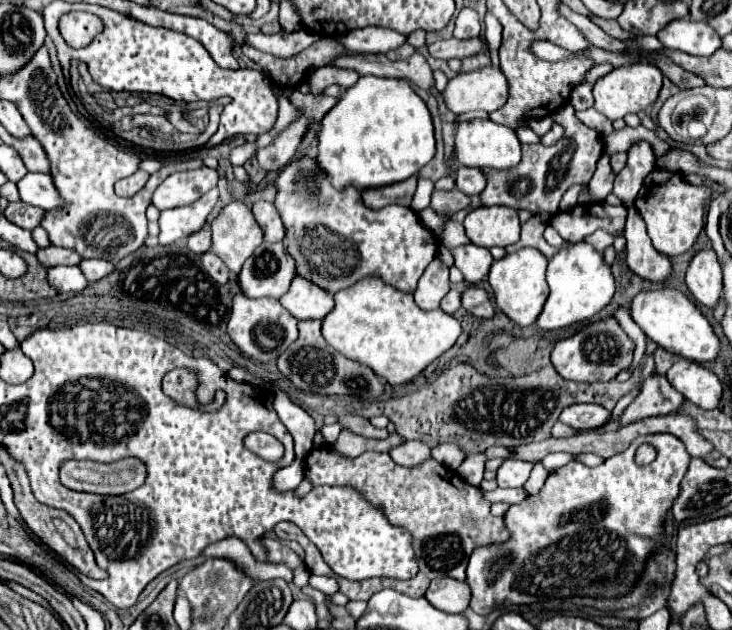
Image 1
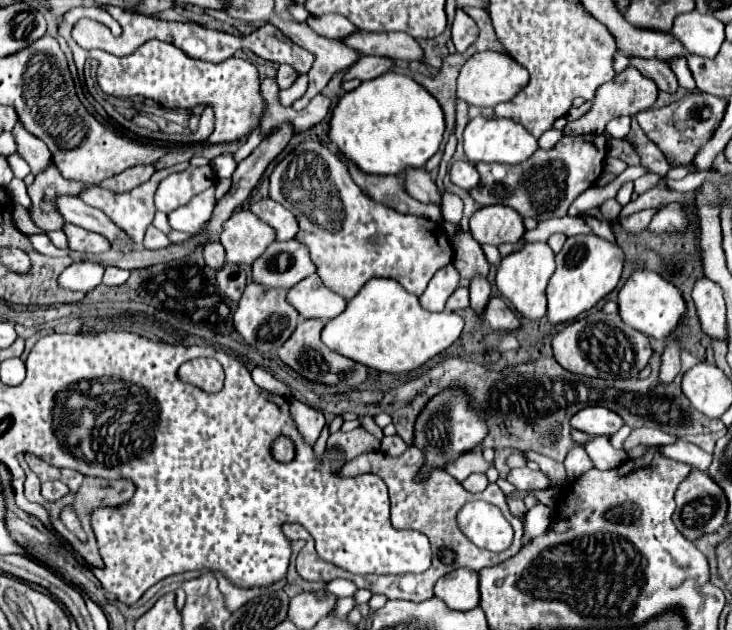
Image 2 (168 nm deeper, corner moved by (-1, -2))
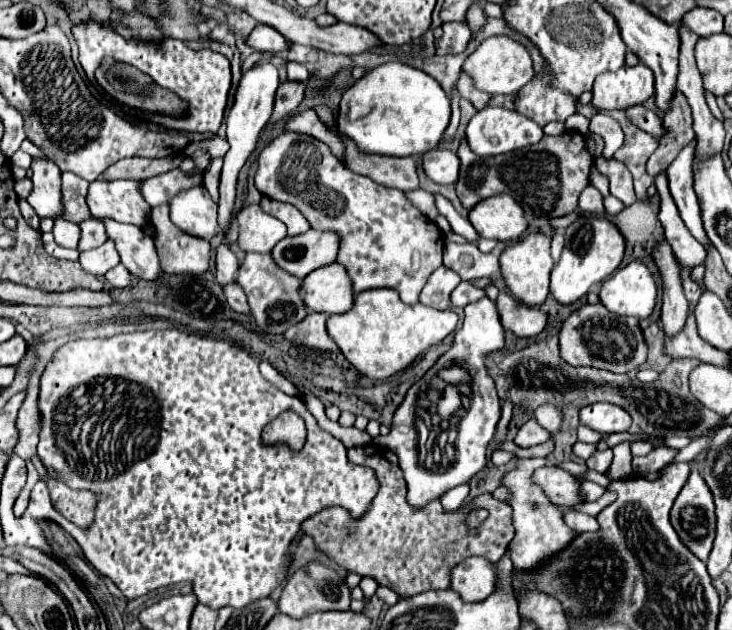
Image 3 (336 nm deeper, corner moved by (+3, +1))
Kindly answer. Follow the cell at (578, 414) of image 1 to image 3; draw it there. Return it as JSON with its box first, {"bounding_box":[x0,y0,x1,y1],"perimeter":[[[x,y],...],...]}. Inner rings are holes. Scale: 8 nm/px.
{"bounding_box":[580,402,632,434],"perimeter":[[[596,402],[580,410],[580,422],[594,428],[596,432],[602,434],[612,434],[612,432],[626,432],[632,424],[630,414],[608,402]]]}

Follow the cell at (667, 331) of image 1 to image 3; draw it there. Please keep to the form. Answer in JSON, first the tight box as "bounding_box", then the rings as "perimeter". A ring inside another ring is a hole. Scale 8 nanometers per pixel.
{"bounding_box":[600,262,656,318],"perimeter":[[[630,262],[602,282],[600,302],[614,314],[648,318],[656,304],[656,284],[644,262]]]}

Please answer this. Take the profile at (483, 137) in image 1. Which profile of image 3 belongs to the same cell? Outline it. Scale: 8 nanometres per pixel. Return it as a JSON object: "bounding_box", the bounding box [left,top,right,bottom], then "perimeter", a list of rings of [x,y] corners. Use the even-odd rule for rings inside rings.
{"bounding_box":[466,106,544,156],"perimeter":[[[488,106],[474,114],[474,118],[470,120],[470,124],[466,128],[466,136],[468,136],[468,144],[470,144],[472,152],[476,152],[478,156],[496,156],[496,154],[506,154],[506,152],[512,152],[518,148],[532,146],[532,144],[540,142],[544,132],[530,118],[526,118],[524,114],[520,114],[516,110]]]}

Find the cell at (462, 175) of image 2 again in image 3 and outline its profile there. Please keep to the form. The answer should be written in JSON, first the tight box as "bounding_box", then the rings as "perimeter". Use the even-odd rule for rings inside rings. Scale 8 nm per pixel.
{"bounding_box":[422,148,460,184],"perimeter":[[[436,148],[422,154],[422,168],[436,184],[454,184],[460,172],[460,160],[454,152]]]}

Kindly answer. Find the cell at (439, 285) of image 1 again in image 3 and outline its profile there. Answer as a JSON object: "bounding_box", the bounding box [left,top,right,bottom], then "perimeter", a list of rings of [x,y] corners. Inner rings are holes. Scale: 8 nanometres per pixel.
{"bounding_box":[420,266,460,310],"perimeter":[[[440,266],[428,278],[428,282],[420,294],[420,302],[426,306],[432,306],[432,308],[438,308],[438,310],[448,310],[450,294],[458,284],[460,284],[460,276],[452,270],[448,270],[446,266]]]}

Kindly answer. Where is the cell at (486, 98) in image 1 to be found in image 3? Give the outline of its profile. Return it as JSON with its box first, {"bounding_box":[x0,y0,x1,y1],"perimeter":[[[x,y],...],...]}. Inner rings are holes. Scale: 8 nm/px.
{"bounding_box":[464,36,534,94],"perimeter":[[[490,36],[466,58],[464,70],[474,78],[474,84],[478,90],[484,90],[488,94],[512,94],[518,92],[522,86],[526,86],[534,78],[534,66],[530,52],[524,44],[512,40],[510,36]]]}

